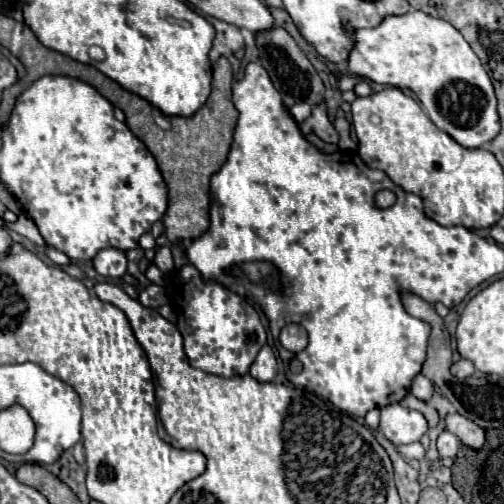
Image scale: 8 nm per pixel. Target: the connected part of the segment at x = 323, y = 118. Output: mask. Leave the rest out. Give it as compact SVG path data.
M324 102L316 104L312 108L312 116L306 119L304 122L299 123L301 132L306 136L308 134L316 134L320 136L324 142L338 142L338 132L334 130L328 114L326 114L326 106Z

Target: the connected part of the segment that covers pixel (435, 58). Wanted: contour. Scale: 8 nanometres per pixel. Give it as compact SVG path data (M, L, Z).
M410 10L404 16L386 16L376 28L346 28L346 32L354 40L352 52L348 56L348 70L370 82L410 88L422 102L430 120L458 144L466 148L480 148L500 132L500 118L496 110L498 104L492 80L464 36L446 20L432 18L422 10Z

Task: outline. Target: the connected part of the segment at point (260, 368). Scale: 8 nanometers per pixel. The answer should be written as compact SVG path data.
M266 344L266 346L258 352L254 364L250 366L250 374L252 374L258 382L270 382L270 380L274 380L276 370L278 370L276 356L274 356L272 348Z

